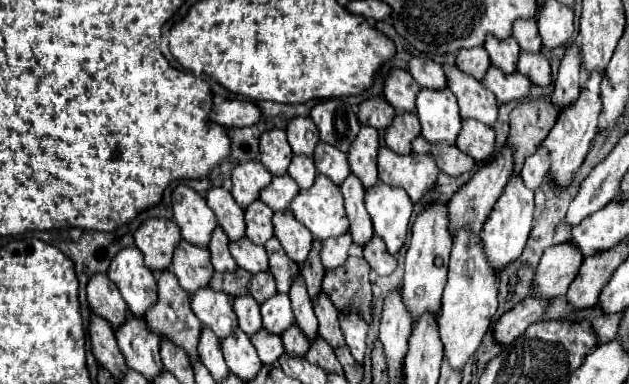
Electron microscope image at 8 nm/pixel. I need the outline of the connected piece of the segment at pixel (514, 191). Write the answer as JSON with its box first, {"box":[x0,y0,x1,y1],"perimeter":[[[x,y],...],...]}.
{"box":[481,177,533,273],"perimeter":[[[515,177],[507,183],[503,195],[495,203],[495,207],[489,213],[489,217],[483,225],[483,231],[481,231],[483,249],[485,249],[487,261],[495,273],[503,271],[503,267],[507,267],[507,263],[515,263],[515,259],[519,259],[519,255],[527,243],[531,223],[533,223],[533,191],[527,189],[523,185],[523,181]]]}

